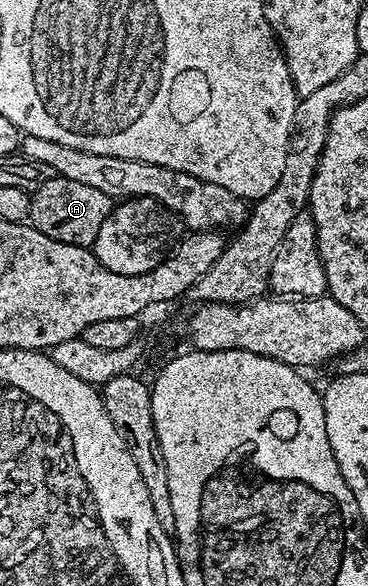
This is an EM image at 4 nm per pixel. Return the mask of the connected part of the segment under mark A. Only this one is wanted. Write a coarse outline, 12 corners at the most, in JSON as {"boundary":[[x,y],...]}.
{"boundary":[[56,176],[35,190],[29,222],[60,243],[92,247],[115,205]]}

